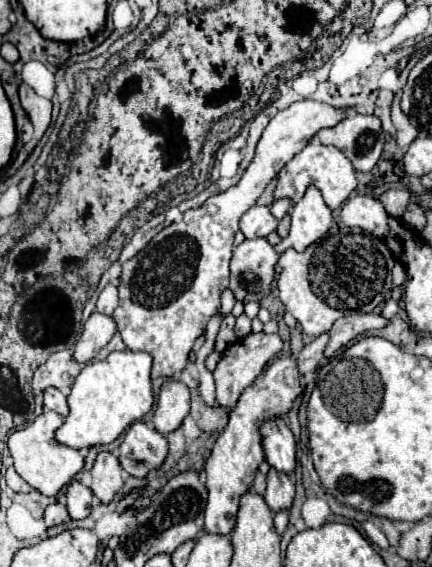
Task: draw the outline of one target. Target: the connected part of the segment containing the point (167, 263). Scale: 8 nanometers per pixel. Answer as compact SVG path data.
M296 101L290 107L276 113L274 119L270 119L268 127L262 133L262 139L258 143L256 155L252 163L248 165L246 173L242 175L242 181L234 187L230 187L224 193L212 195L202 207L190 209L184 213L182 221L172 223L170 227L164 227L138 255L128 259L122 265L120 275L120 305L114 311L116 327L122 335L122 341L132 351L146 351L152 355L152 377L172 377L176 371L184 371L188 365L188 355L192 351L194 341L204 335L208 321L218 315L220 311L220 295L228 287L228 263L232 259L234 251L234 235L238 233L238 221L240 217L256 203L256 199L262 195L264 187L278 175L278 171L298 153L306 147L306 143L324 127L334 127L334 123L340 123L346 117L346 109L336 109L322 101Z

